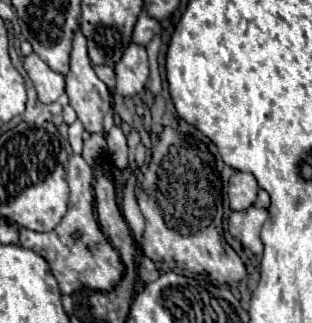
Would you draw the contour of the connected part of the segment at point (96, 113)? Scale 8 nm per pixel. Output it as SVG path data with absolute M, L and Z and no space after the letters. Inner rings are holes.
M80 31L74 35L70 73L66 75L66 95L76 109L88 133L104 133L104 115L110 109L110 91L96 77L90 59L86 57L86 37Z

